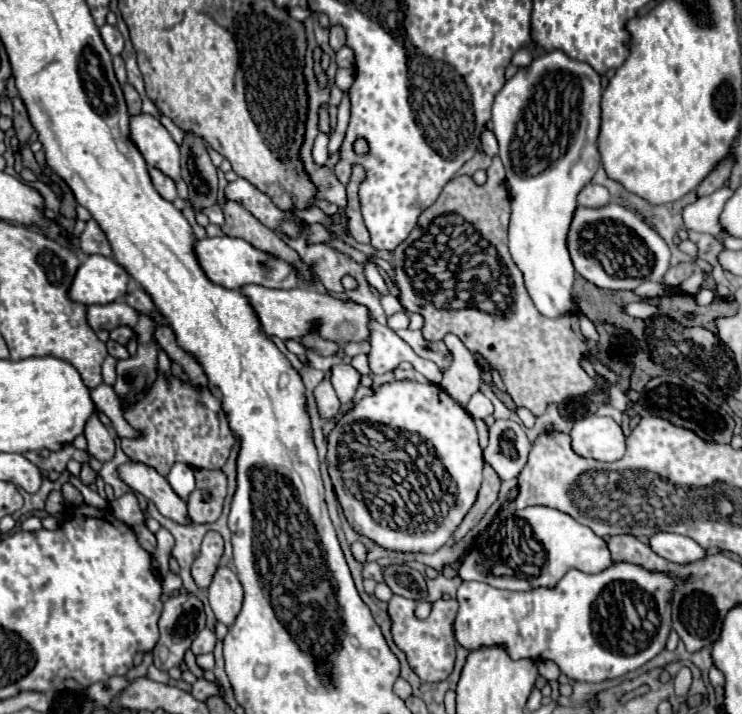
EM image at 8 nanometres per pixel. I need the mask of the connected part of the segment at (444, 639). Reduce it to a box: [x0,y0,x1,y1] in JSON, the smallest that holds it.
[388,595,456,683]

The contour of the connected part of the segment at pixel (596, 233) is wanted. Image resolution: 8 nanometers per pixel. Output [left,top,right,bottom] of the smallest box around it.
[568,203,670,291]

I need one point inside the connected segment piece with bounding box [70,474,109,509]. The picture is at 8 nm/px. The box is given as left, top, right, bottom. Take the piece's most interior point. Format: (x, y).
(91, 497)

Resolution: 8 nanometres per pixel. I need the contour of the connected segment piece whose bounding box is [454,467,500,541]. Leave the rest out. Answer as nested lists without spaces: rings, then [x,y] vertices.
[[[484,467],[484,481],[482,481],[482,485],[480,485],[478,497],[476,497],[472,509],[468,511],[468,515],[464,517],[462,525],[456,529],[454,541],[458,541],[460,537],[464,537],[464,535],[478,523],[478,519],[486,513],[486,509],[496,501],[496,497],[498,497],[498,487],[500,487],[500,479],[496,477],[496,473],[494,473],[492,469],[488,469],[488,467]]]

